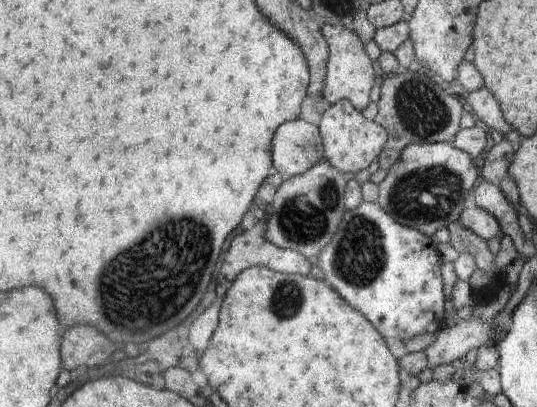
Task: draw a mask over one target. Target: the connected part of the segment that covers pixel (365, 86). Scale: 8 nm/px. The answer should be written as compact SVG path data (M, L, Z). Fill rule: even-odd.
M325 23L321 30L330 45L324 101L334 105L342 100L350 100L359 110L367 110L367 106L371 106L371 90L375 90L375 84L380 83L379 74L375 73L375 62L371 60L371 54L367 54L367 46L363 46L364 42L351 27Z

